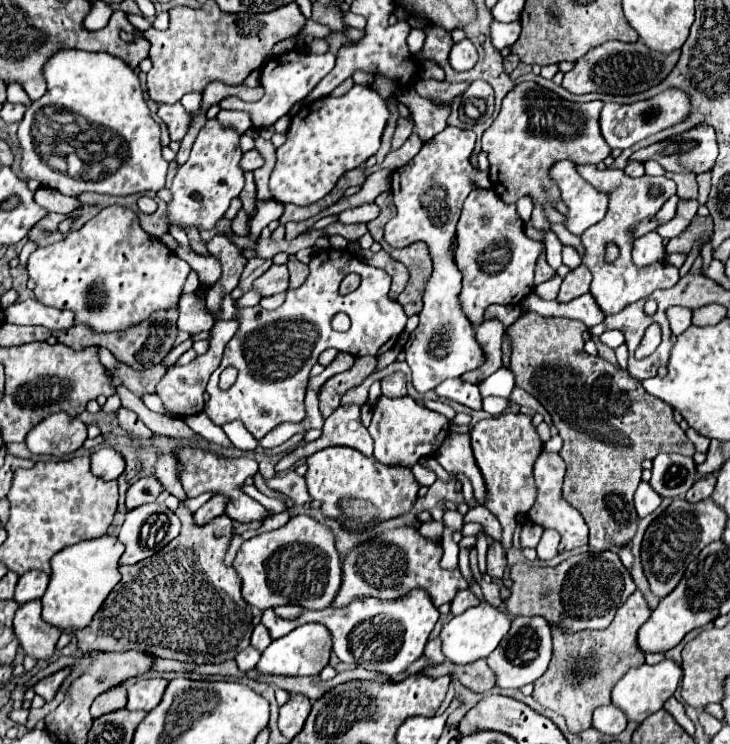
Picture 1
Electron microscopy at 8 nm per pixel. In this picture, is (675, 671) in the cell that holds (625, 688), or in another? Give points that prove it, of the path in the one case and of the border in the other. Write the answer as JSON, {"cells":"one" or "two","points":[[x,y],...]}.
{"cells":"one","points":[[649,687]]}

